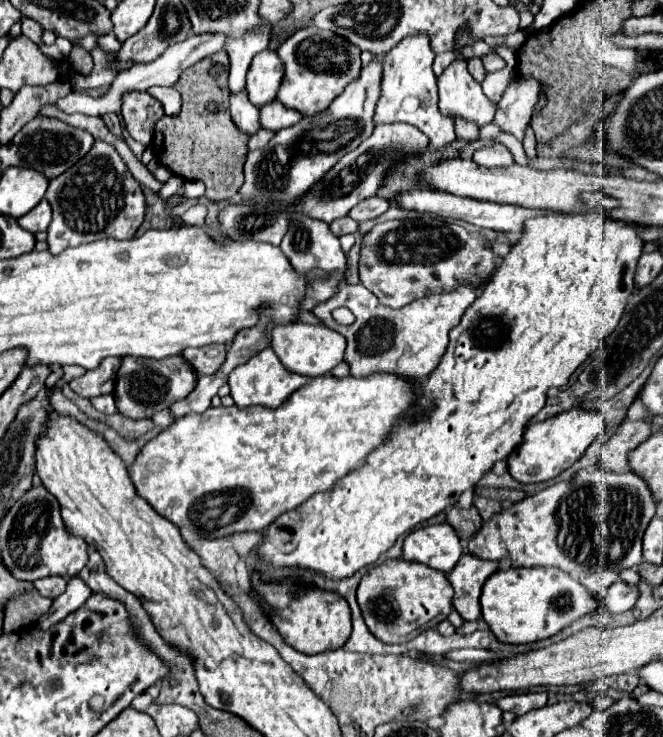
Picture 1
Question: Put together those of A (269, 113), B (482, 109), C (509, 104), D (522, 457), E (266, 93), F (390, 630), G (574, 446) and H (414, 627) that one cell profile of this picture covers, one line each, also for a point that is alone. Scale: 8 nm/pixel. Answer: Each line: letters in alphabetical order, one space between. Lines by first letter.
A
B
C
D G
E
F H

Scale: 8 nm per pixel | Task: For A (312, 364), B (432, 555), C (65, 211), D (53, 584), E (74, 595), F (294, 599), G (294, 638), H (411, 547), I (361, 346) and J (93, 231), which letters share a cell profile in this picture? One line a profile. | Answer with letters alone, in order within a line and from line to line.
A
B H
C J
D
E
F G
I

